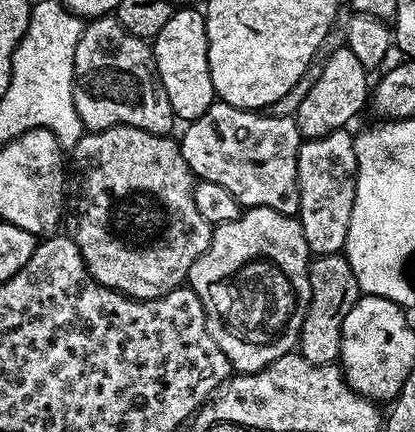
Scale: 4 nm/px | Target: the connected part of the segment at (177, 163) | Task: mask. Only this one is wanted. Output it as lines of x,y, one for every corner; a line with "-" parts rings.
109,127
103,131
83,134
82,140
72,148
72,155
76,166
90,167
83,173
82,184
78,187
78,211
82,214
82,219
75,221
74,231
72,230
74,244
80,249
86,261
86,267
90,270
90,276
98,283
103,283
105,287
112,287
116,291
121,291
123,295
129,295
131,299
155,299
165,292
173,291
175,287
183,286
187,282
194,262
208,249
212,225
204,221
204,217
200,217
200,213
196,210
194,200
196,179
190,173
188,161
184,161
181,142
170,135
148,133
144,129
135,127

